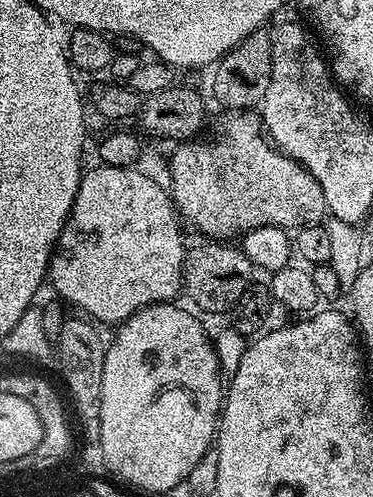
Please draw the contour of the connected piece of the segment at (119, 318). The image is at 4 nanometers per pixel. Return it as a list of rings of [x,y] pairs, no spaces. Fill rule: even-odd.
[[[97,167],[91,172],[89,169],[82,173],[72,210],[68,214],[58,245],[50,256],[48,284],[58,291],[59,301],[79,308],[82,311],[79,313],[85,314],[91,321],[99,325],[117,326],[133,312],[139,312],[149,304],[173,301],[174,295],[183,291],[182,264],[188,248],[187,245],[182,245],[183,225],[173,199],[163,185],[161,188],[152,177],[138,172],[137,167]]]

